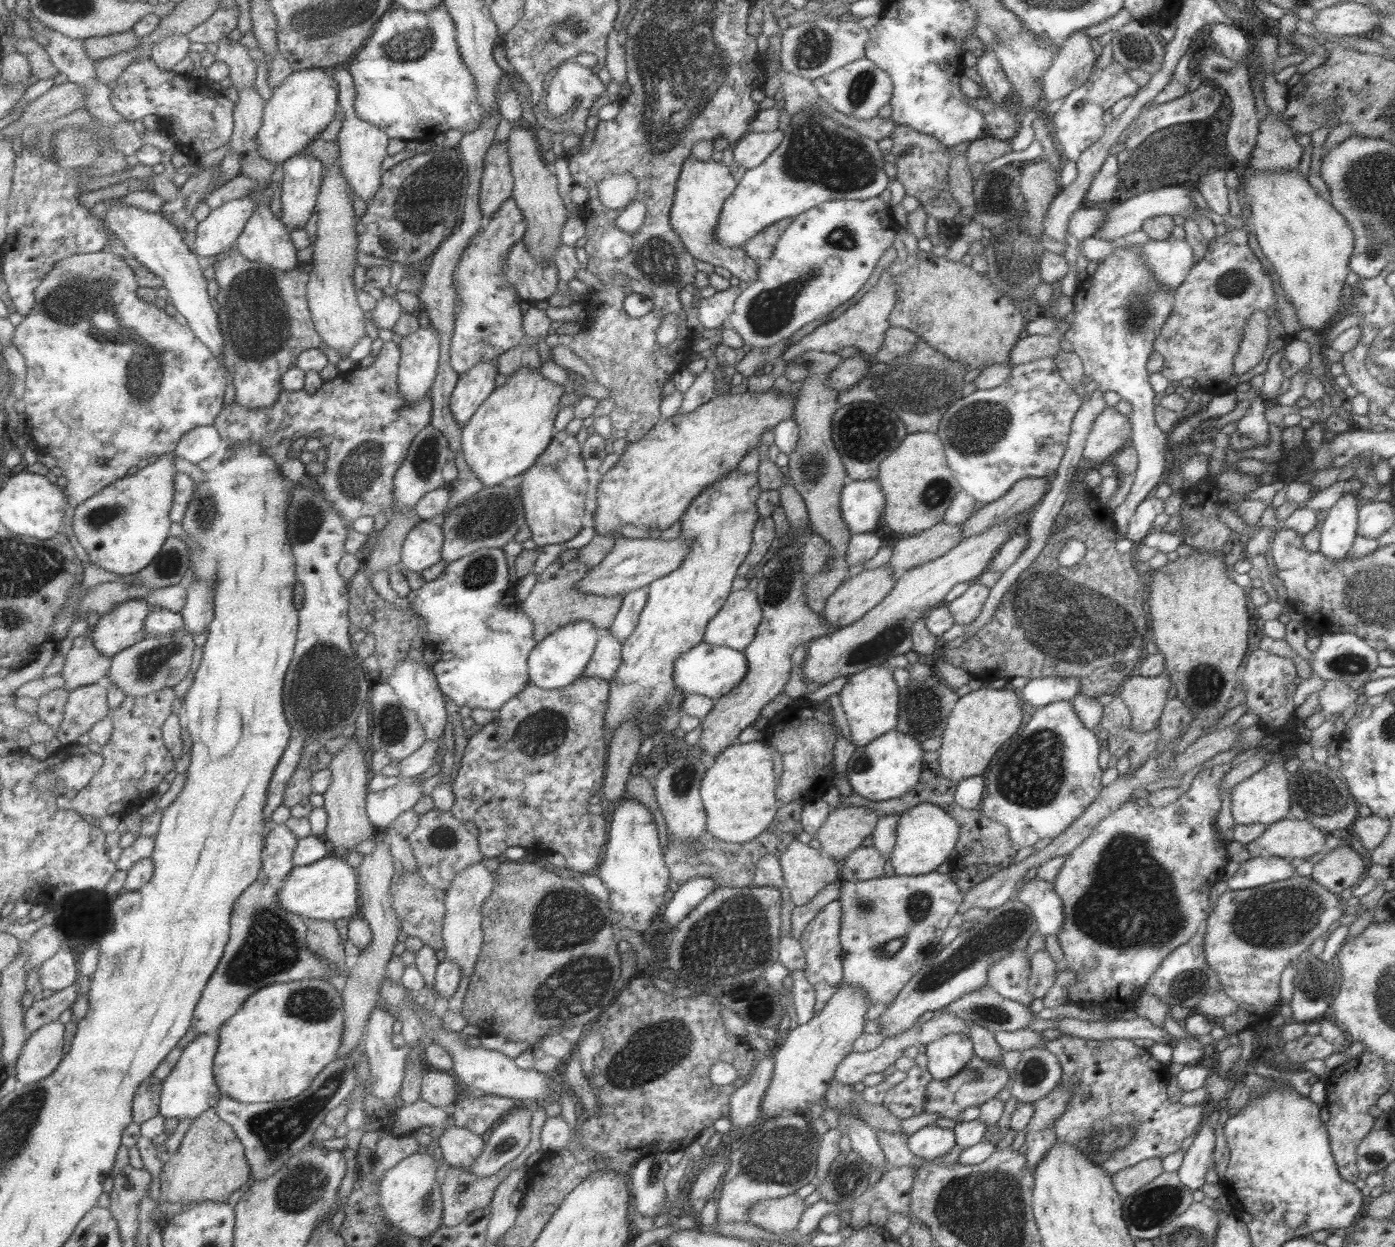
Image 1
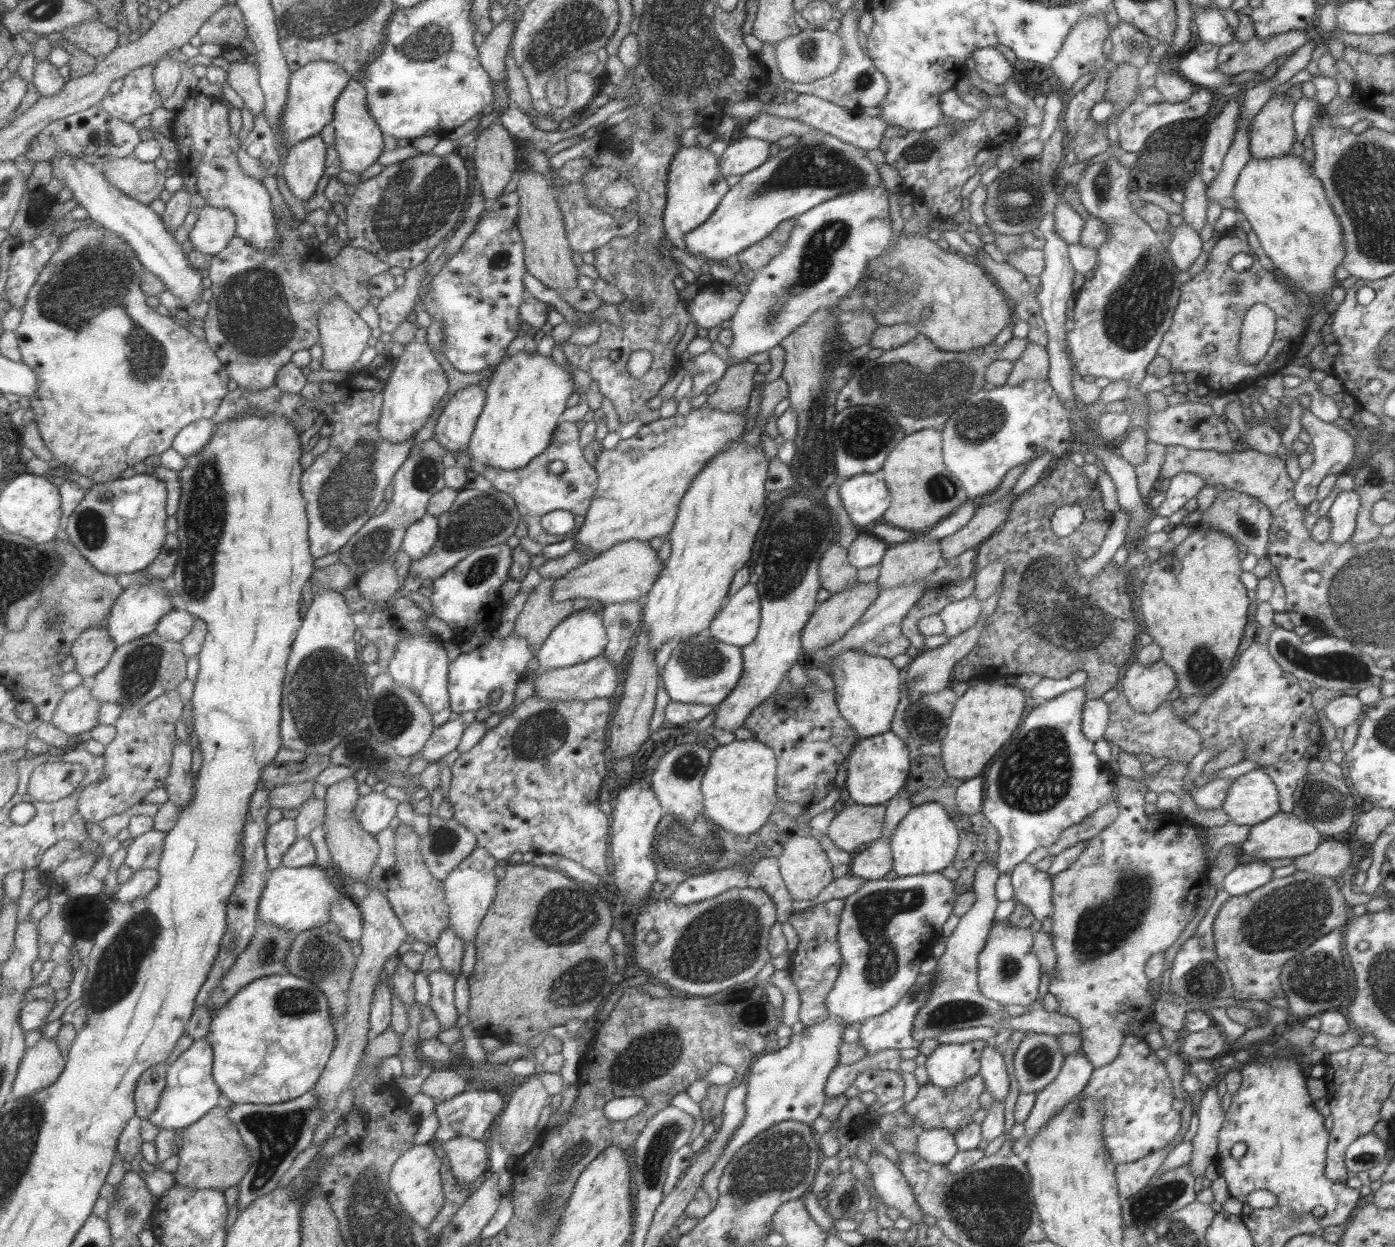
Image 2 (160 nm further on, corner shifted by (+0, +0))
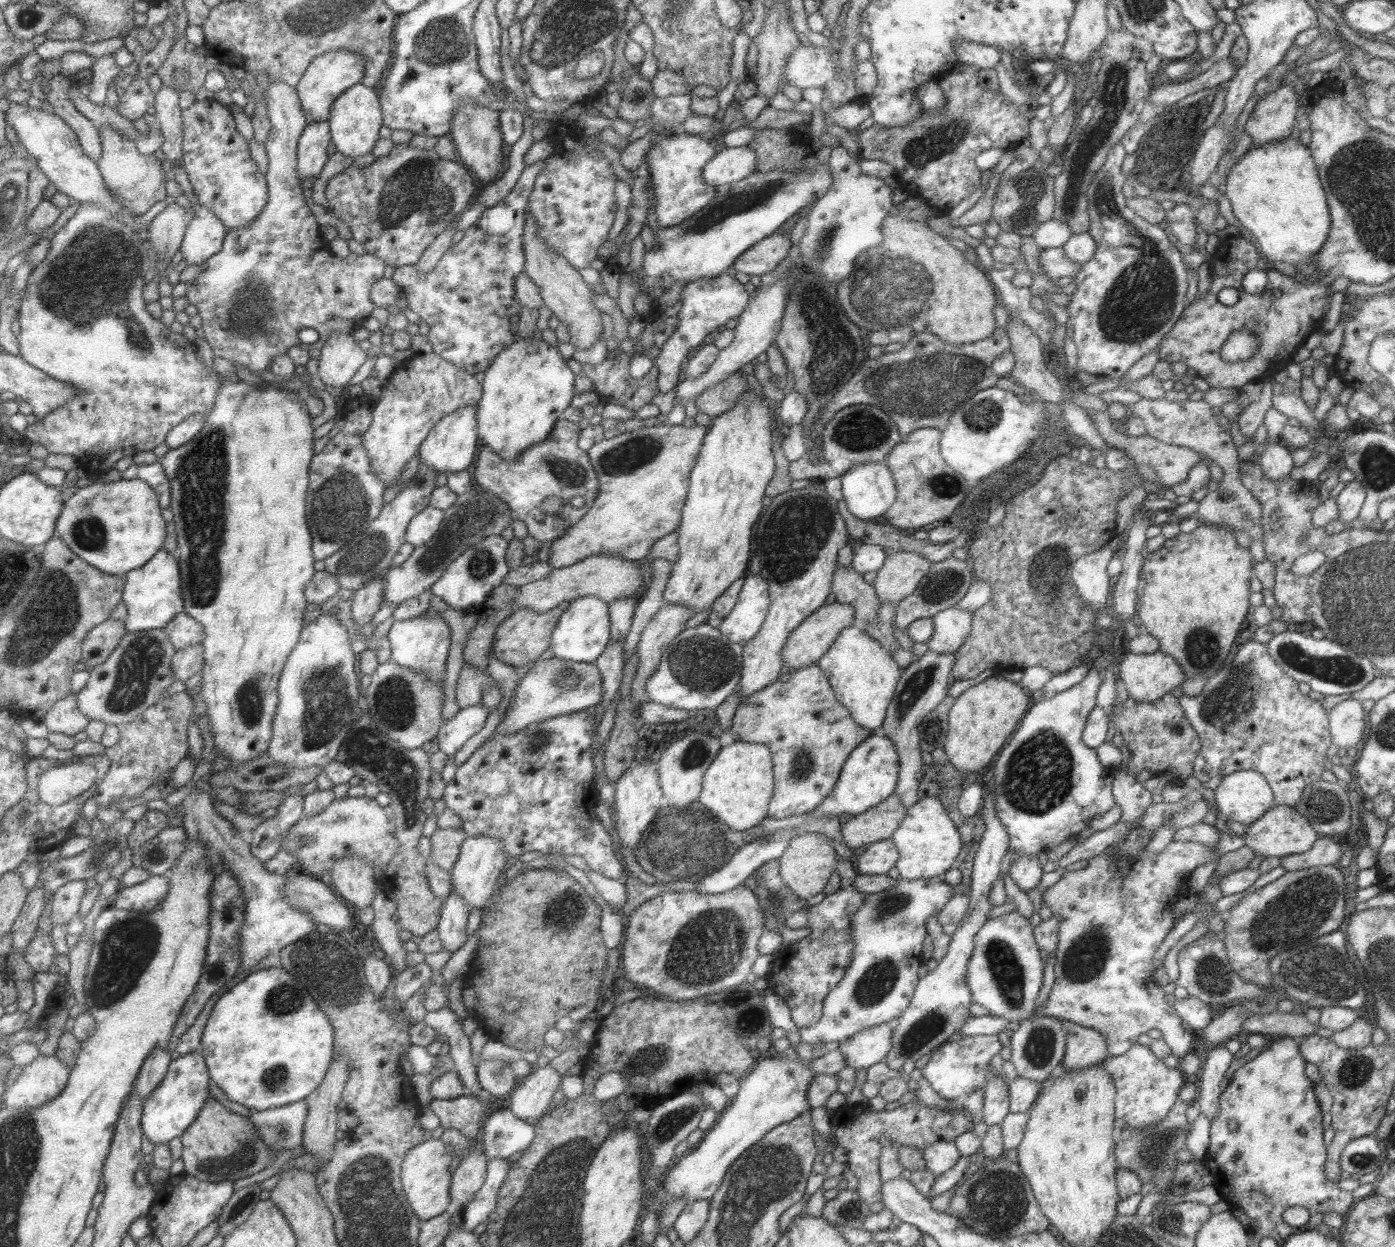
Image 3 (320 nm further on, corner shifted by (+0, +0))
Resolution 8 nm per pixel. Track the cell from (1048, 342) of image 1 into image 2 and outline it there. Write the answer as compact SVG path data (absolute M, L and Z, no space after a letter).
M918 333L905 344L883 351L877 358L858 361L838 393L834 409L840 411L859 405L885 408L906 435L921 428L941 432L949 415L984 384L988 364L1001 359L1013 362L1028 342L1026 337L1011 337L1002 346L991 342L973 350L953 352L937 348L924 334Z

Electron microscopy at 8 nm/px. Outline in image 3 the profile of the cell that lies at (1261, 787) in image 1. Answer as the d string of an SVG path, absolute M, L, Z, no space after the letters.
M1238 770L1223 775L1214 788L1215 805L1218 812L1226 818L1227 821L1241 822L1241 824L1250 825L1255 822L1266 810L1273 808L1273 795L1267 781L1262 774L1254 770Z

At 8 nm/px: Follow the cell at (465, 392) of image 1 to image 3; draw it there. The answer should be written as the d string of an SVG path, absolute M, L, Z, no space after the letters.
M462 406L451 414L441 418L433 426L427 440L420 448L420 461L436 470L437 474L459 472L470 468L473 454L479 446L479 435L476 427L476 407Z

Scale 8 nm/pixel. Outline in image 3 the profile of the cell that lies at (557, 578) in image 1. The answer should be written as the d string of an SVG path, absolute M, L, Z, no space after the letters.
M563 602L541 614L528 609L513 611L507 618L504 618L496 625L489 656L495 657L501 663L513 668L533 664L541 653L550 648L551 631L554 629L560 614L567 608L567 602Z

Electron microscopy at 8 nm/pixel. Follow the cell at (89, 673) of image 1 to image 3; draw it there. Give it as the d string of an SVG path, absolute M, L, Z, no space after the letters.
M126 618L109 619L89 632L84 642L83 654L86 670L89 672L103 662L107 662L127 633Z

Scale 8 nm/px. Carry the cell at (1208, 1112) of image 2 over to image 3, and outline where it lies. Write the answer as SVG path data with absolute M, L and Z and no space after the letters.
M1224 1044L1205 1050L1205 1061L1197 1081L1199 1091L1196 1100L1200 1106L1200 1113L1203 1113L1209 1122L1218 1109L1221 1093L1219 1083L1232 1060L1233 1054L1226 1050Z

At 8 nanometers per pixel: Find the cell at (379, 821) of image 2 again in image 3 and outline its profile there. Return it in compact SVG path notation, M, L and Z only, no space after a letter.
M343 798L335 800L324 812L303 817L282 838L282 850L288 850L298 858L297 871L321 878L323 872L331 873L336 861L346 856L362 856L375 870L376 878L383 876L389 862L399 853L401 843L394 835L394 823L389 821L385 808L373 798Z

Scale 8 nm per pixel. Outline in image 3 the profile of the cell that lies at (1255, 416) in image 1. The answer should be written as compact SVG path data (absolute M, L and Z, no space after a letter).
M1282 441L1267 445L1267 449L1259 456L1258 463L1269 480L1282 480L1294 467L1290 448Z

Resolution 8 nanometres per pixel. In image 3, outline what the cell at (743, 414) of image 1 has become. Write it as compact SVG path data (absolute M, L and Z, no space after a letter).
M657 423L651 427L641 427L635 431L624 431L612 438L604 438L590 446L586 453L598 482L598 493L590 510L583 514L573 526L565 530L561 537L549 546L547 565L551 569L561 569L593 555L613 555L627 561L641 562L654 542L671 534L679 527L682 506L691 469L696 465L698 450L708 426L669 425Z

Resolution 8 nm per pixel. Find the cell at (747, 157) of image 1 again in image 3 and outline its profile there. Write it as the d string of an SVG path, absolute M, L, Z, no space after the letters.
M737 146L715 153L703 166L701 179L709 187L733 186L755 173L756 156L752 148Z

